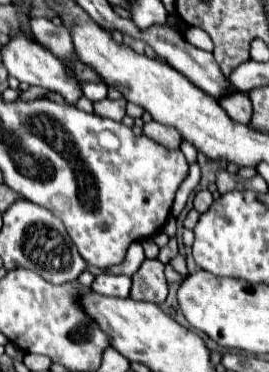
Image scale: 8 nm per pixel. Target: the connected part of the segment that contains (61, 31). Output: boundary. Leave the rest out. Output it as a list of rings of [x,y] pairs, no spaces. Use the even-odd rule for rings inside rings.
[[[35,17],[29,21],[29,27],[35,39],[41,41],[41,45],[45,45],[61,61],[65,61],[65,57],[71,57],[71,55],[75,57],[71,35],[63,25],[53,25],[49,19]]]

